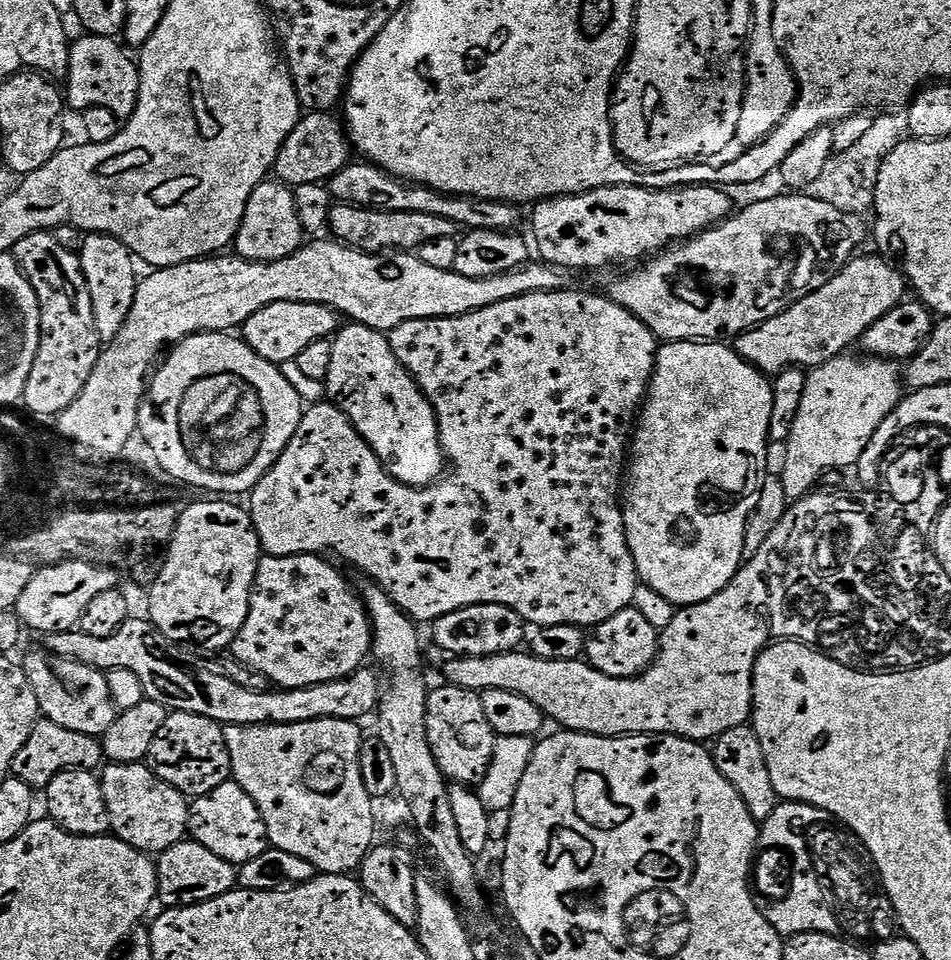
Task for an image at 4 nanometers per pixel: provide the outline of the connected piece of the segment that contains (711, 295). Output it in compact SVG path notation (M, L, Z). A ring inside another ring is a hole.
M783 194L769 201L755 203L749 208L739 209L723 224L657 255L641 267L645 267L641 272L618 281L610 296L620 307L627 308L632 315L637 316L653 336L664 342L720 342L728 338L724 336L739 338L750 329L782 314L791 304L806 298L808 292L826 286L826 282L830 282L830 278L838 275L848 261L853 259L855 250L866 235L864 225L863 219L835 209L829 203L805 194ZM703 264L708 265L704 268L704 289L700 297L696 304L692 300L683 300L676 292L686 291L688 284L684 280L676 280L676 275L680 268L700 268Z

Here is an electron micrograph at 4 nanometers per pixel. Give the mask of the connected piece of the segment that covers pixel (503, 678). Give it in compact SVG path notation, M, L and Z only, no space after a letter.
M785 515L784 528L776 528L770 534L768 543L764 544L758 550L758 554L754 554L741 567L731 582L725 586L718 594L714 594L710 599L703 600L697 604L690 604L681 607L679 611L672 617L672 621L666 625L660 632L660 651L656 657L656 661L649 666L647 670L641 672L639 676L632 676L628 680L622 678L610 678L606 674L602 674L591 664L583 659L571 660L570 662L546 662L542 658L529 654L524 650L515 652L503 652L497 656L461 656L459 658L449 659L449 664L444 668L444 680L455 686L455 688L465 688L474 693L485 692L486 690L506 690L518 694L522 698L526 698L530 702L534 702L534 706L538 706L540 711L544 713L549 721L557 720L559 727L564 730L573 732L590 732L594 736L631 736L633 734L667 734L670 736L683 736L685 740L695 740L697 742L712 742L717 736L720 736L726 730L737 728L743 724L748 724L752 714L752 667L756 665L757 655L762 650L765 643L766 628L768 623L762 618L762 605L764 604L764 572L768 568L766 566L766 554L768 553L768 544L776 544L784 536L792 533L792 524L802 524L801 518L790 518Z

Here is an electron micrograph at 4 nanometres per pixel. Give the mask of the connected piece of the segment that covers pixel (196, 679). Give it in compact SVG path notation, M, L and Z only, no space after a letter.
M368 666L361 667L347 678L339 680L331 680L329 684L315 684L309 688L290 688L287 690L268 690L272 692L255 692L252 688L243 688L240 684L235 684L228 676L219 676L216 672L196 672L193 673L187 667L180 667L180 676L182 682L190 684L198 694L206 696L206 700L202 700L202 708L196 708L194 714L198 714L202 718L210 718L214 723L227 726L230 724L261 724L261 725L291 725L298 722L306 722L307 720L351 720L359 721L359 716L363 712L373 713L377 704L380 703L381 693L376 692L376 676L368 669Z

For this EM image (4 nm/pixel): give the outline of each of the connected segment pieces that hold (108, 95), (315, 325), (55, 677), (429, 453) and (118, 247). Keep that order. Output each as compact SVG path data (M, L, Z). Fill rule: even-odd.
M91 34L81 35L81 40L71 45L68 54L68 92L66 88L66 104L69 109L77 108L105 108L113 112L117 118L127 118L131 116L136 108L136 99L140 93L140 74L137 65L119 48L117 41L110 36L94 36Z
M274 302L262 310L258 310L251 318L242 325L242 339L263 360L269 360L271 364L285 366L295 362L298 354L310 346L310 342L329 339L337 331L338 314L333 308L327 308L324 304L307 304L306 302Z
M40 656L24 664L24 669L30 677L31 689L38 699L41 715L63 729L74 730L87 736L101 737L113 723L116 710L110 699L107 677L99 669L85 664L71 663L70 670L65 661L59 658L49 659L49 664ZM35 672L38 675L35 676ZM72 680L72 687L68 684Z
M348 322L335 333L332 340L332 353L330 354L330 370L328 371L328 378L326 381L326 396L329 401L339 411L344 411L348 415L350 423L356 427L356 432L365 440L366 443L372 447L372 452L385 464L387 475L392 479L397 480L400 484L406 485L408 488L426 488L430 484L435 484L441 479L440 471L444 468L444 455L446 455L445 449L442 447L442 441L440 438L440 427L436 425L436 411L432 409L432 403L428 401L427 396L420 391L420 385L412 379L403 364L400 363L400 359L394 354L392 349L392 341L385 333L381 332L379 328L367 328L365 324L357 324L355 322Z
M88 234L83 239L84 245L78 248L80 273L84 276L84 285L88 288L88 297L92 303L96 335L101 341L110 342L120 332L134 302L138 283L138 275L136 276L135 270L132 269L134 257L123 242L112 236Z

